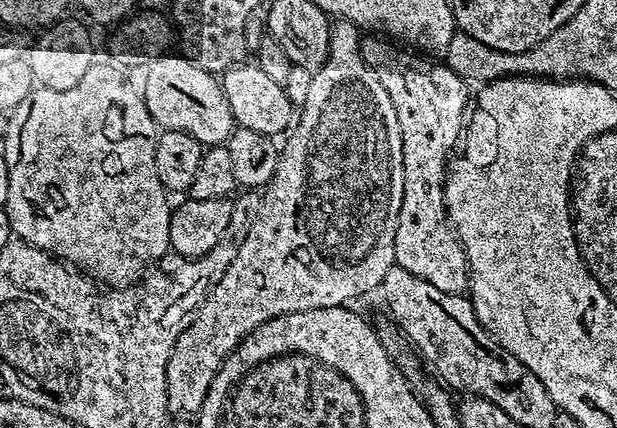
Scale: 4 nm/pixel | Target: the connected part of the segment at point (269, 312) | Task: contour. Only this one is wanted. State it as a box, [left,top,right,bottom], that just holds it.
[167,18,403,412]

